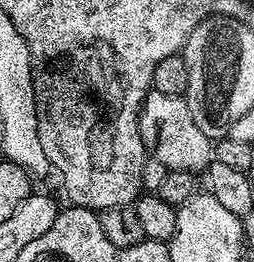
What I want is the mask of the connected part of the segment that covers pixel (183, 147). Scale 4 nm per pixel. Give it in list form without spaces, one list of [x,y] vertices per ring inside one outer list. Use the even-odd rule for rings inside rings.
[[[150,90],[141,105],[138,115],[139,133],[145,144],[152,144],[153,127],[157,127],[157,151],[155,157],[163,161],[170,171],[187,171],[190,173],[204,172],[205,168],[215,159],[215,147],[211,140],[195,125],[191,118],[191,109],[187,109],[184,98],[180,95],[168,95]]]

